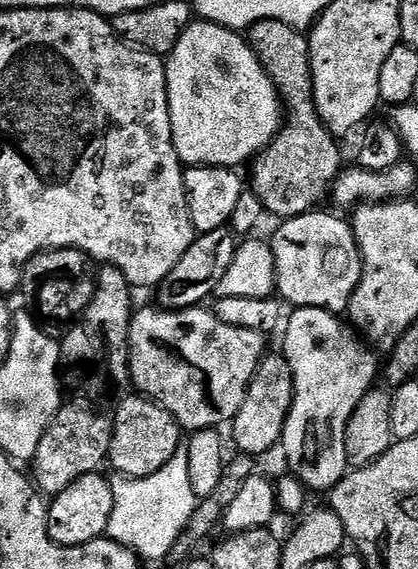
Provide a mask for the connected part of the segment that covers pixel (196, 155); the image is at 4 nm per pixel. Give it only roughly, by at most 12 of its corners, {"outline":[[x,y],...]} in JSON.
{"outline":[[194,20],[165,59],[186,166],[241,167],[283,102],[238,30]]}

